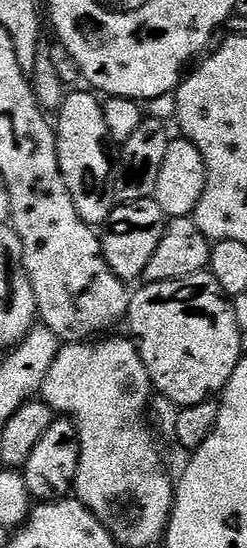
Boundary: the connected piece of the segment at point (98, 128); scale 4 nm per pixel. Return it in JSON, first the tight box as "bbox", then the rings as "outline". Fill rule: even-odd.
{"bbox":[56,91,116,226],"outline":[[[71,91],[56,113],[58,161],[68,194],[72,194],[76,214],[80,214],[88,225],[101,226],[116,206],[112,187],[112,173],[116,164],[110,161],[110,135],[108,126],[104,126],[103,101],[93,91],[85,91]]]}

